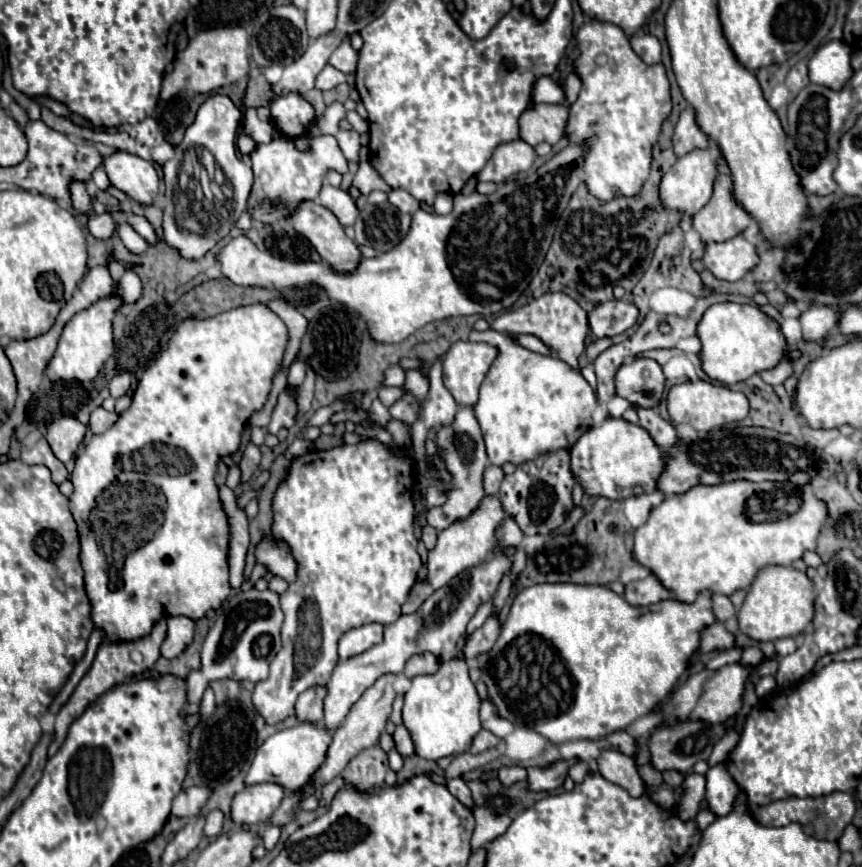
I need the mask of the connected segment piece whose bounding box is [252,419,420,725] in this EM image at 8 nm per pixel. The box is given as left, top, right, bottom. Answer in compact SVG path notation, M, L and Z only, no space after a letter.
M392 419L390 425L388 425L388 431L398 437L398 443L400 443L398 449L384 447L376 439L366 439L366 441L360 441L358 445L340 445L340 447L334 447L330 451L320 451L316 455L314 455L314 451L310 451L308 455L304 455L300 459L294 459L290 469L288 469L288 475L282 479L282 483L278 485L278 489L272 497L272 537L276 541L284 541L290 547L290 553L298 561L298 567L300 567L300 579L296 579L288 587L288 591L284 595L280 595L282 611L286 615L284 625L282 625L282 651L276 653L276 659L270 663L268 679L256 683L256 687L252 691L252 703L254 703L256 711L264 717L264 721L268 725L276 725L276 723L284 721L286 717L294 715L294 703L296 703L296 697L302 691L306 691L308 687L314 687L314 685L326 685L328 683L328 679L332 675L332 669L338 663L336 643L338 643L342 633L346 633L354 627L366 625L366 623L382 623L382 625L394 623L400 617L400 607L404 605L404 601L408 597L408 591L416 583L416 575L418 575L418 569L420 569L420 555L416 551L418 539L414 537L414 515L416 513L414 513L414 505L412 505L412 497L414 497L412 487L414 487L414 481L416 481L416 465L410 457L406 457L402 453L404 445L408 443L408 435L410 435L408 429L400 421Z

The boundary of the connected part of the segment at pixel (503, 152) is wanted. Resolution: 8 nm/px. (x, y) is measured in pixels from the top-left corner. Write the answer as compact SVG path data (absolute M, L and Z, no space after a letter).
M518 139L506 145L500 145L492 159L486 163L486 167L478 173L478 181L494 181L502 183L510 175L516 175L520 171L528 171L536 159L534 147L530 147L526 141Z

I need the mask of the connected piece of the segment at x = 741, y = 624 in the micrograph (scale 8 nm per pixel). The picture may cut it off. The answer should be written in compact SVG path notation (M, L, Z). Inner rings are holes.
M768 565L756 575L756 581L750 587L736 615L738 629L754 641L776 641L782 637L796 637L812 621L814 597L814 583L808 579L806 573L796 571L794 567Z

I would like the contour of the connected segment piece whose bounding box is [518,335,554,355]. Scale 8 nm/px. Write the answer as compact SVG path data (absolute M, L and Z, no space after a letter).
M518 335L518 343L524 345L526 349L536 351L536 353L542 353L542 355L554 355L552 349L550 349L548 345L544 345L544 343L542 343L538 337L534 337L534 335Z

